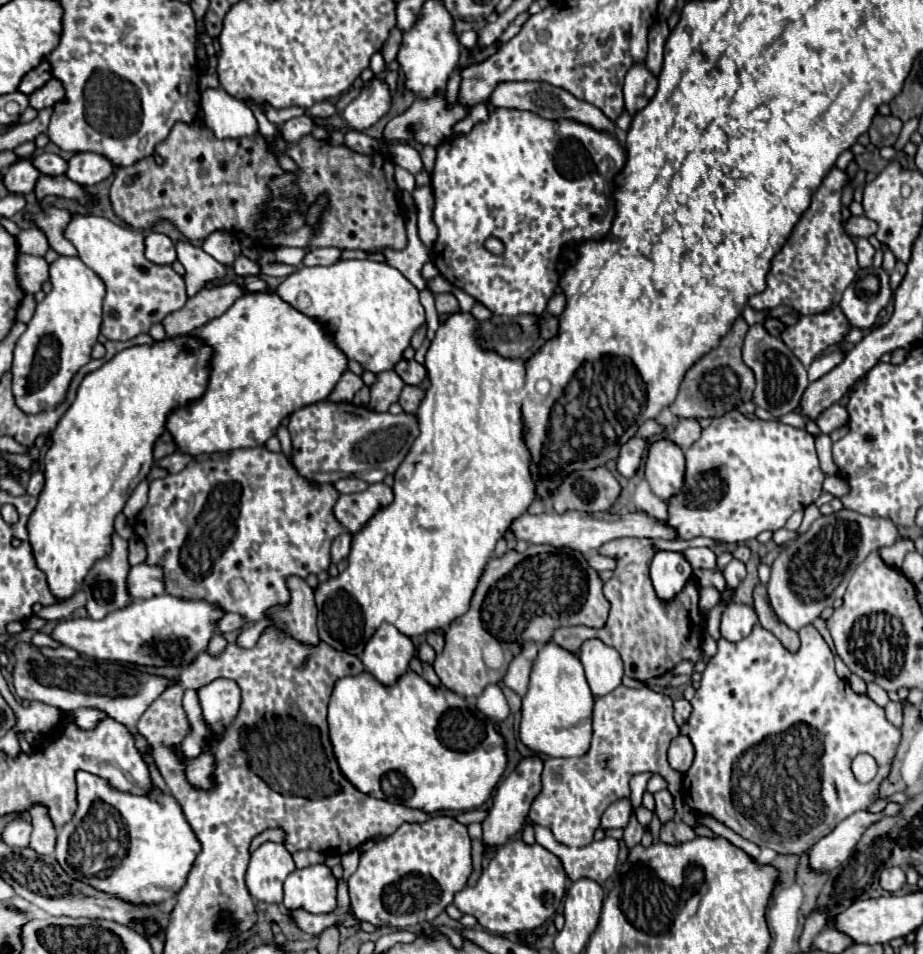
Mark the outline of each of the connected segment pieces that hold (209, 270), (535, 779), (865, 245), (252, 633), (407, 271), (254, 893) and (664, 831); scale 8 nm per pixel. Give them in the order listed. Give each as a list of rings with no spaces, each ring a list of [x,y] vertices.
[[[177,241],[177,259],[185,267],[185,285],[187,285],[187,297],[193,297],[203,289],[205,283],[213,279],[227,279],[231,273],[225,265],[215,261],[211,255],[207,255],[201,247],[189,243],[189,241]]]
[[[537,757],[521,759],[517,769],[507,779],[503,779],[499,783],[495,799],[493,799],[493,807],[491,807],[489,815],[487,815],[487,819],[482,822],[485,849],[505,845],[515,833],[519,833],[523,829],[529,807],[531,807],[531,801],[537,797],[537,793],[541,789],[541,771],[543,771],[541,759],[537,759]]]
[[[855,239],[855,245],[857,245],[857,261],[859,261],[859,267],[871,267],[873,255],[875,255],[873,245],[867,239]]]
[[[267,618],[257,621],[253,626],[241,632],[237,638],[237,644],[243,648],[252,648],[257,643],[262,631],[271,624],[272,622]]]
[[[407,211],[407,237],[409,243],[401,251],[385,249],[383,255],[387,257],[387,263],[395,269],[399,269],[419,291],[427,287],[425,279],[421,277],[421,267],[429,261],[429,249],[421,243],[417,235],[417,215],[415,211]]]
[[[271,841],[263,843],[251,853],[245,877],[251,897],[265,903],[281,903],[283,881],[291,871],[295,871],[295,863],[285,845]]]
[[[675,817],[673,821],[661,827],[661,841],[667,845],[681,845],[685,841],[693,841],[693,837],[697,837],[695,831],[687,823],[683,823],[679,817]]]

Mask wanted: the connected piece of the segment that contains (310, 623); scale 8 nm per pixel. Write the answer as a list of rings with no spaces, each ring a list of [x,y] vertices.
[[[289,577],[289,581],[285,581],[285,585],[289,585],[289,593],[291,593],[289,605],[277,605],[277,609],[269,609],[269,619],[281,619],[279,625],[275,625],[275,627],[285,631],[295,641],[301,641],[303,645],[319,645],[317,625],[315,625],[317,607],[315,607],[315,599],[313,599],[313,589],[301,577]]]

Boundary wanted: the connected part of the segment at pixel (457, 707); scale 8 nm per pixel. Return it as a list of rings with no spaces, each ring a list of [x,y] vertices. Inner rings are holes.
[[[367,671],[355,677],[343,677],[333,687],[327,721],[333,755],[337,757],[341,773],[345,773],[357,791],[389,803],[423,809],[425,813],[469,811],[481,807],[507,765],[505,741],[493,729],[493,721],[477,711],[465,697],[445,687],[429,685],[413,671],[407,671],[395,685],[381,685]]]

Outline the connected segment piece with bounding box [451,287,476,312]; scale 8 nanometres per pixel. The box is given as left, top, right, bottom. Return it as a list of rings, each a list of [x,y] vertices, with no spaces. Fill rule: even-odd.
[[[453,287],[451,292],[457,298],[460,310],[470,312],[476,302],[475,299],[457,287]]]

